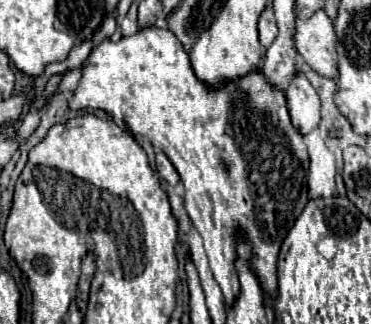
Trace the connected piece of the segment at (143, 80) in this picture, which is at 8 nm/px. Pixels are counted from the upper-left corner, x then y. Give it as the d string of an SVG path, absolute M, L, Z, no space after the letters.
M141 28L137 34L113 42L105 38L93 46L87 60L81 64L81 80L69 100L69 110L99 108L115 120L123 120L133 134L147 136L149 142L163 150L177 168L185 186L185 210L203 238L209 268L219 282L225 304L229 306L239 294L239 280L235 272L235 230L243 230L245 240L253 246L253 272L259 278L265 294L273 300L277 296L277 254L289 228L303 212L307 198L307 148L301 134L291 126L285 108L285 96L273 90L261 72L227 82L221 90L203 86L189 64L179 40L169 30Z

